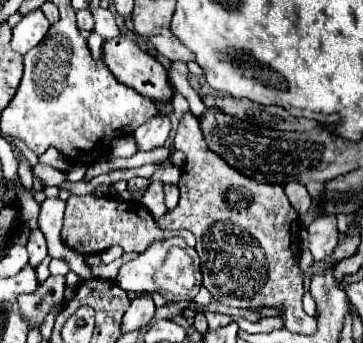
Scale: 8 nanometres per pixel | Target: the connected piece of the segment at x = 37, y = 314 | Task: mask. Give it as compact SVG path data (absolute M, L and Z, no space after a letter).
M48 277L44 283L38 285L38 289L32 295L20 297L20 311L28 315L30 327L42 325L44 317L48 315L52 305L64 305L64 289L66 281L64 277Z

